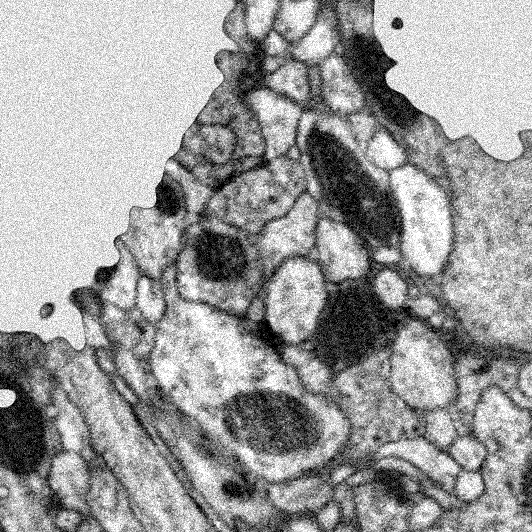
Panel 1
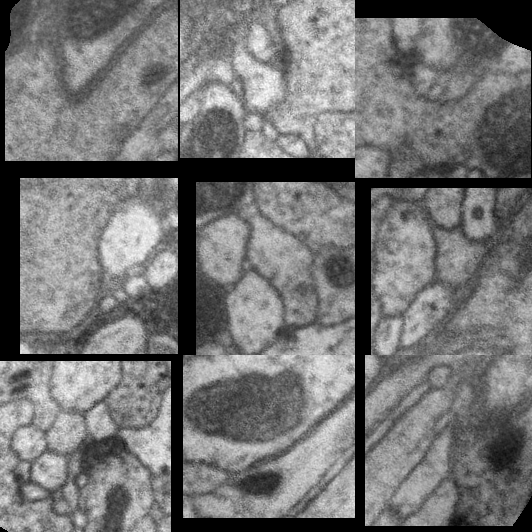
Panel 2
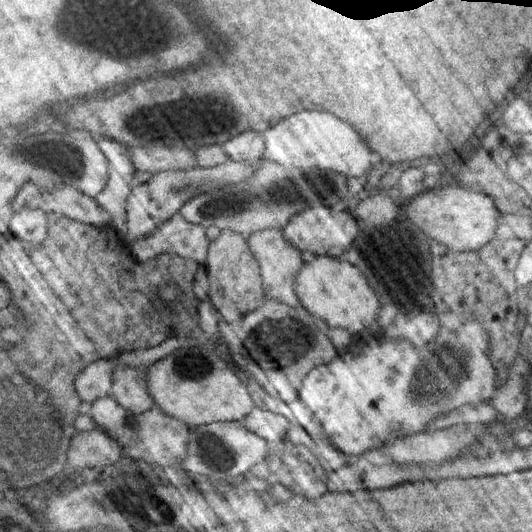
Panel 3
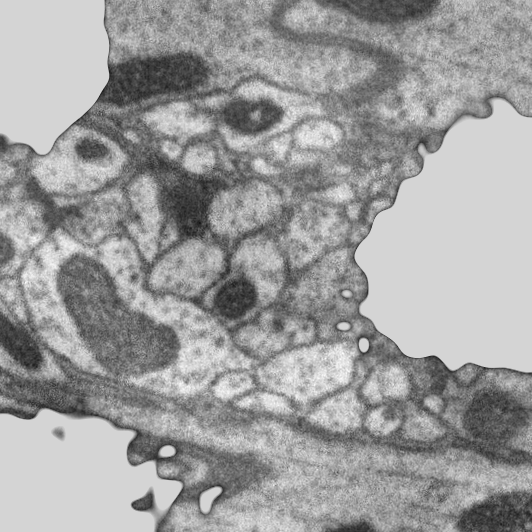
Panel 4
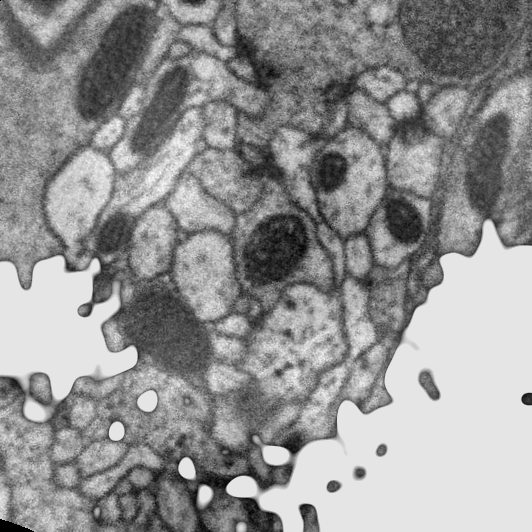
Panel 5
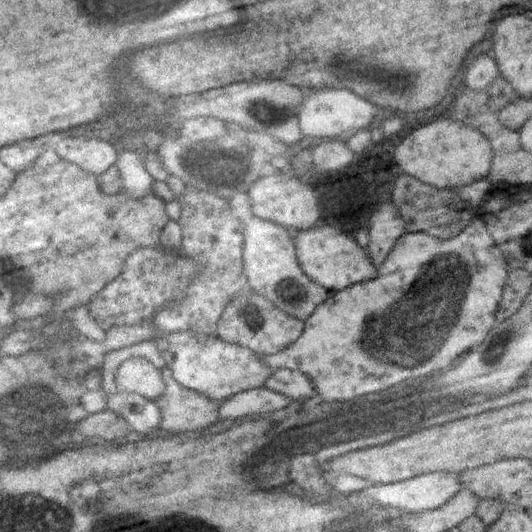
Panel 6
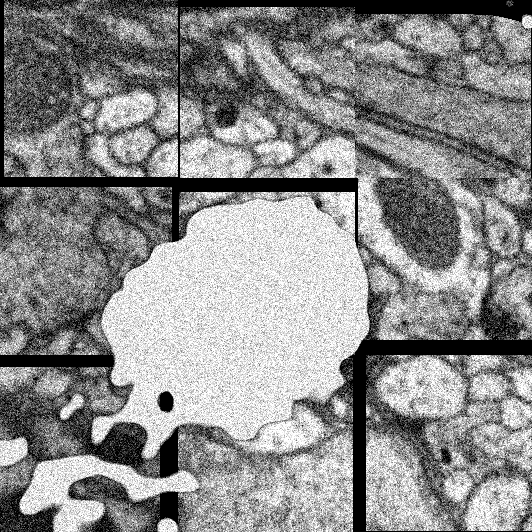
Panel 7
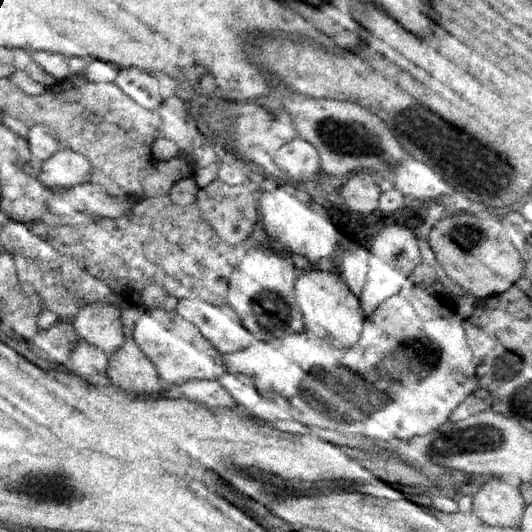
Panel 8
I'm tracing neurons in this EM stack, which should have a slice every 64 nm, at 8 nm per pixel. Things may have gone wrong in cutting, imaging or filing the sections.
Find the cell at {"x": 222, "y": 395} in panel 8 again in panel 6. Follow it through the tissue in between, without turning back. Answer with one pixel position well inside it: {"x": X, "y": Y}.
{"x": 255, "y": 403}

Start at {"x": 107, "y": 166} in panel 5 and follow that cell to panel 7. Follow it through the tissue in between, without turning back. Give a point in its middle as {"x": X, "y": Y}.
{"x": 284, "y": 425}

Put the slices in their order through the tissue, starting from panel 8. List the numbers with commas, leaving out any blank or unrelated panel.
8, 4, 6, 2, 7, 1, 3, 5

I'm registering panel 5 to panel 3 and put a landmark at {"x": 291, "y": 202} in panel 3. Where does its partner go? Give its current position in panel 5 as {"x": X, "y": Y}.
{"x": 142, "y": 204}

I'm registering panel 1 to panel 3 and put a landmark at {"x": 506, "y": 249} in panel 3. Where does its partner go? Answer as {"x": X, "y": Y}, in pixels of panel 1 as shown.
{"x": 415, "y": 423}

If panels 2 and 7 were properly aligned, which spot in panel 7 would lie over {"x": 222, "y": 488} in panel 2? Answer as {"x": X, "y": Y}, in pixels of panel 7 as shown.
{"x": 505, "y": 207}

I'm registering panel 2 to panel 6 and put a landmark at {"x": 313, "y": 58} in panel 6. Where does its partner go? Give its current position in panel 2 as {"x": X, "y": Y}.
{"x": 87, "y": 205}

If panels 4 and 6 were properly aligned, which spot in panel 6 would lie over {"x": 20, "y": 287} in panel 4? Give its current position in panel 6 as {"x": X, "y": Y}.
{"x": 510, "y": 280}

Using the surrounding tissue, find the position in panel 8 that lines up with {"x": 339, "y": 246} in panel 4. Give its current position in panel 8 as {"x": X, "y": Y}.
{"x": 199, "y": 214}

